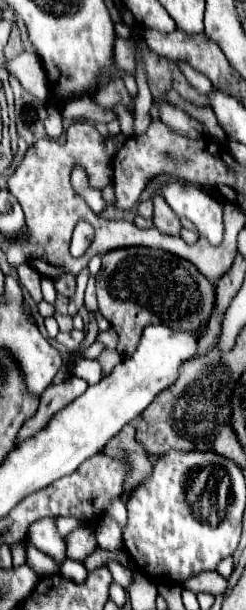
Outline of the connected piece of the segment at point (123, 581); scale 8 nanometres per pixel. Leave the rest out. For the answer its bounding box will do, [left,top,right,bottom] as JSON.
[106,561,132,587]

